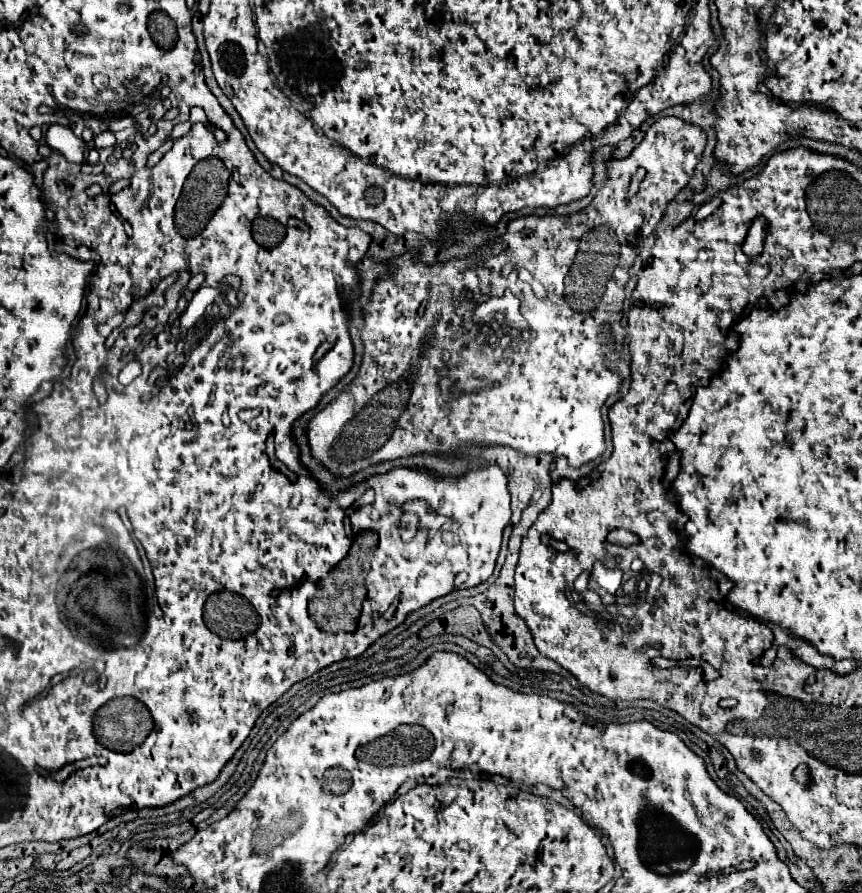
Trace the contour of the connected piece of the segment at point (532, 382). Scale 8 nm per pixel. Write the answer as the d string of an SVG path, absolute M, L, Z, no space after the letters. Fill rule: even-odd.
M662 117L650 125L642 143L626 159L612 159L606 163L610 179L582 213L553 217L522 216L508 225L504 240L502 236L481 247L486 249L500 243L497 255L470 255L466 259L450 259L448 263L424 265L422 261L416 261L416 253L408 253L408 257L392 261L392 267L396 269L376 283L372 301L362 307L366 323L362 327L364 359L360 373L326 409L316 413L308 425L312 455L336 477L348 477L374 461L408 457L420 451L450 453L458 451L462 445L482 443L508 445L526 455L562 455L572 467L580 467L600 457L604 453L604 423L600 409L610 395L618 393L622 383L620 375L614 375L604 367L598 339L600 325L610 323L616 341L622 343L624 331L620 327L620 311L624 287L628 283L628 269L634 263L636 249L654 231L668 201L688 185L698 161L702 159L704 147L706 133L698 125L686 123L678 117ZM614 243L618 243L618 263L612 269ZM507 269L516 269L513 270L518 275L515 278L521 278L522 286L524 282L524 291L522 287L519 299L520 313L526 321L533 319L535 327L532 333L530 325L528 331L517 332L515 323L502 315L494 320L478 322L474 321L474 311L473 316L466 315L470 313L468 307L476 308L494 295L494 285L498 283L498 277L508 275ZM462 301L468 301L468 305L460 307ZM506 359L511 359L512 363L507 363ZM454 389L464 393L460 395Z

